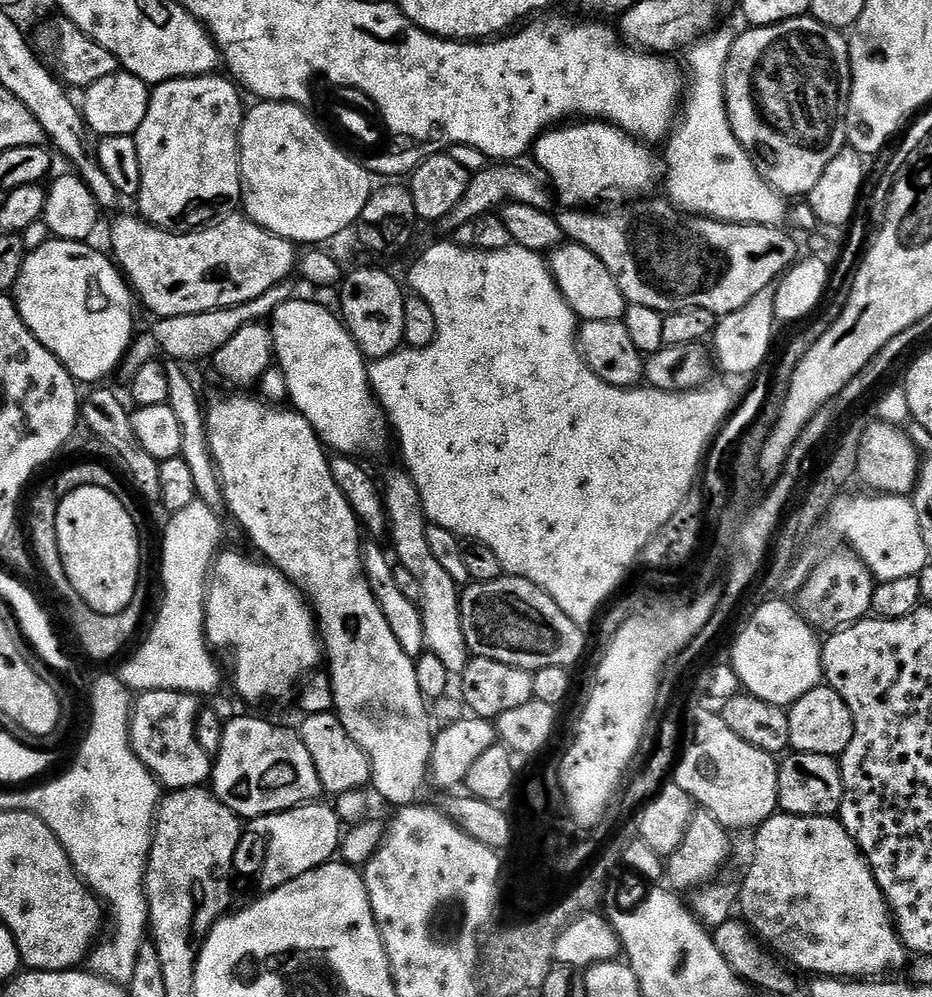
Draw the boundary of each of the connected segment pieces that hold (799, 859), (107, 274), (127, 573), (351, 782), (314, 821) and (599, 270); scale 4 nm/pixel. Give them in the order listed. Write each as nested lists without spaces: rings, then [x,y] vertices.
[[[777,814],[759,825],[754,835],[752,865],[744,876],[744,885],[739,885],[738,904],[744,907],[742,916],[748,928],[773,953],[781,952],[798,967],[824,978],[860,978],[863,972],[886,971],[895,960],[909,963],[888,901],[872,877],[868,861],[836,816]]]
[[[49,238],[45,244],[31,249],[31,251],[25,255],[22,274],[18,274],[18,282],[14,289],[14,303],[16,308],[26,322],[28,329],[34,334],[34,338],[38,338],[38,342],[42,342],[42,346],[46,346],[46,350],[50,350],[50,354],[54,354],[63,362],[64,369],[66,369],[77,382],[84,382],[84,380],[96,380],[92,382],[103,381],[100,380],[103,376],[110,375],[111,372],[123,362],[124,355],[127,354],[128,347],[132,344],[132,300],[134,304],[134,296],[130,291],[130,284],[122,275],[120,268],[117,267],[107,255],[104,257],[102,253],[95,252],[95,250],[91,248],[92,246],[91,243],[78,240]]]
[[[86,486],[74,489],[73,492],[67,493],[61,499],[58,510],[58,546],[66,570],[66,578],[70,578],[70,586],[74,586],[74,590],[78,590],[80,599],[85,600],[95,612],[100,612],[104,616],[116,616],[118,613],[124,612],[132,600],[137,599],[136,587],[140,584],[140,531],[141,529],[134,522],[134,518],[130,518],[126,506],[122,506],[122,502],[110,490],[102,490],[98,486]]]
[[[335,711],[305,715],[302,720],[298,731],[314,762],[314,770],[318,770],[321,789],[325,793],[329,792],[333,798],[367,789],[372,778],[372,763],[368,761],[362,746],[358,746],[358,742],[346,734],[346,726],[342,726]]]
[[[320,803],[301,804],[299,808],[276,812],[272,816],[257,816],[251,821],[250,826],[257,829],[260,834],[266,834],[267,840],[269,840],[268,863],[258,878],[258,884],[262,886],[261,889],[271,890],[290,882],[294,878],[302,878],[302,874],[329,863],[341,851],[342,821],[340,813],[333,805],[331,808],[328,804]]]
[[[561,243],[550,256],[550,274],[556,279],[558,290],[566,298],[568,307],[576,313],[581,321],[586,320],[623,320],[626,301],[614,274],[606,270],[604,263],[590,250],[580,244]]]

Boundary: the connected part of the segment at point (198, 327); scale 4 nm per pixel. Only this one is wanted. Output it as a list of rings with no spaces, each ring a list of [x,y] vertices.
[[[285,282],[278,286],[270,286],[270,290],[266,290],[266,294],[262,294],[250,302],[242,302],[233,308],[219,308],[218,310],[199,312],[198,314],[157,319],[155,321],[156,328],[160,331],[161,338],[164,339],[165,350],[172,355],[169,357],[176,358],[176,355],[179,354],[180,332],[184,332],[185,358],[188,360],[204,360],[208,356],[209,359],[215,357],[216,352],[222,350],[222,346],[226,346],[226,342],[230,342],[230,338],[234,338],[234,334],[238,334],[238,330],[242,330],[242,326],[267,321],[272,313],[278,310],[278,306],[282,306],[296,295],[296,288],[292,285],[292,282]]]

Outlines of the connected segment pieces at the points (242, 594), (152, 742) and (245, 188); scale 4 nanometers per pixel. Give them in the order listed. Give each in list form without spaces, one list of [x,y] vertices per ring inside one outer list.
[[[221,551],[211,567],[205,602],[204,634],[207,643],[217,653],[228,652],[232,659],[232,684],[248,704],[286,699],[304,675],[315,673],[322,664],[322,636],[313,605],[279,568],[256,560],[247,560],[240,552]]]
[[[141,692],[132,705],[132,749],[165,789],[198,788],[209,783],[213,757],[198,742],[195,695],[182,692]]]
[[[256,102],[256,105],[249,107],[244,114],[244,121],[240,127],[240,182],[242,185],[242,208],[249,220],[258,226],[265,228],[267,232],[273,232],[283,240],[291,240],[293,245],[300,244],[324,244],[335,236],[340,236],[344,231],[351,229],[356,219],[362,214],[362,206],[372,197],[374,191],[373,177],[367,172],[357,160],[352,160],[332,140],[328,133],[315,124],[312,117],[297,104],[287,102]]]

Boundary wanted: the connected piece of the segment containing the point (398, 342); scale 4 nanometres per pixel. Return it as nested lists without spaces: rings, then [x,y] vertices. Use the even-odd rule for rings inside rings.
[[[360,268],[343,277],[339,285],[339,315],[354,342],[369,361],[381,360],[391,356],[404,344],[406,326],[405,289],[388,272],[380,268]]]

